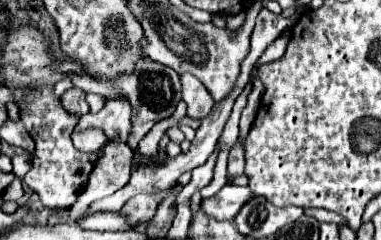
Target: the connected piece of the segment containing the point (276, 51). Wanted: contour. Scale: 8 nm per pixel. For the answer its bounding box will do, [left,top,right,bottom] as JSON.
[254,35,288,69]

